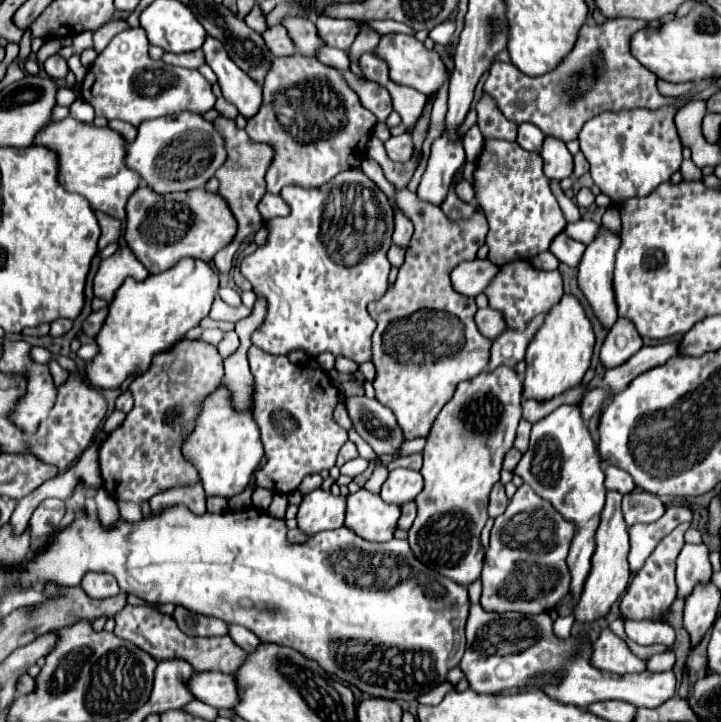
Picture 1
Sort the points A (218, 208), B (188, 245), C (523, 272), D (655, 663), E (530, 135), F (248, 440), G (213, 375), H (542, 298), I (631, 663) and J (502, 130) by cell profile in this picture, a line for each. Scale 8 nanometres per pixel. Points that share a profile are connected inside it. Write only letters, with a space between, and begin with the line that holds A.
A B
C H
D
E
F
G
I
J

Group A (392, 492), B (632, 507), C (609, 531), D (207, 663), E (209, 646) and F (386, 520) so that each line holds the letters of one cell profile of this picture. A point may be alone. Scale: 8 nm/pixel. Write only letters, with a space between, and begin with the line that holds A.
A
B
C
D E
F

